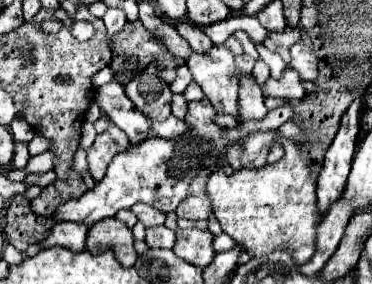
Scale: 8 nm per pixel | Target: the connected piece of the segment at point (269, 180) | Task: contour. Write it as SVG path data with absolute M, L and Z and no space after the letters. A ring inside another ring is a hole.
M279 142L285 148L285 156L279 162L265 164L257 170L241 168L231 176L225 176L221 170L213 172L207 182L207 194L223 232L227 232L251 256L263 256L275 248L287 248L297 264L305 264L315 252L315 234L321 216L315 194L317 186L311 180L309 164L301 158L295 142Z

